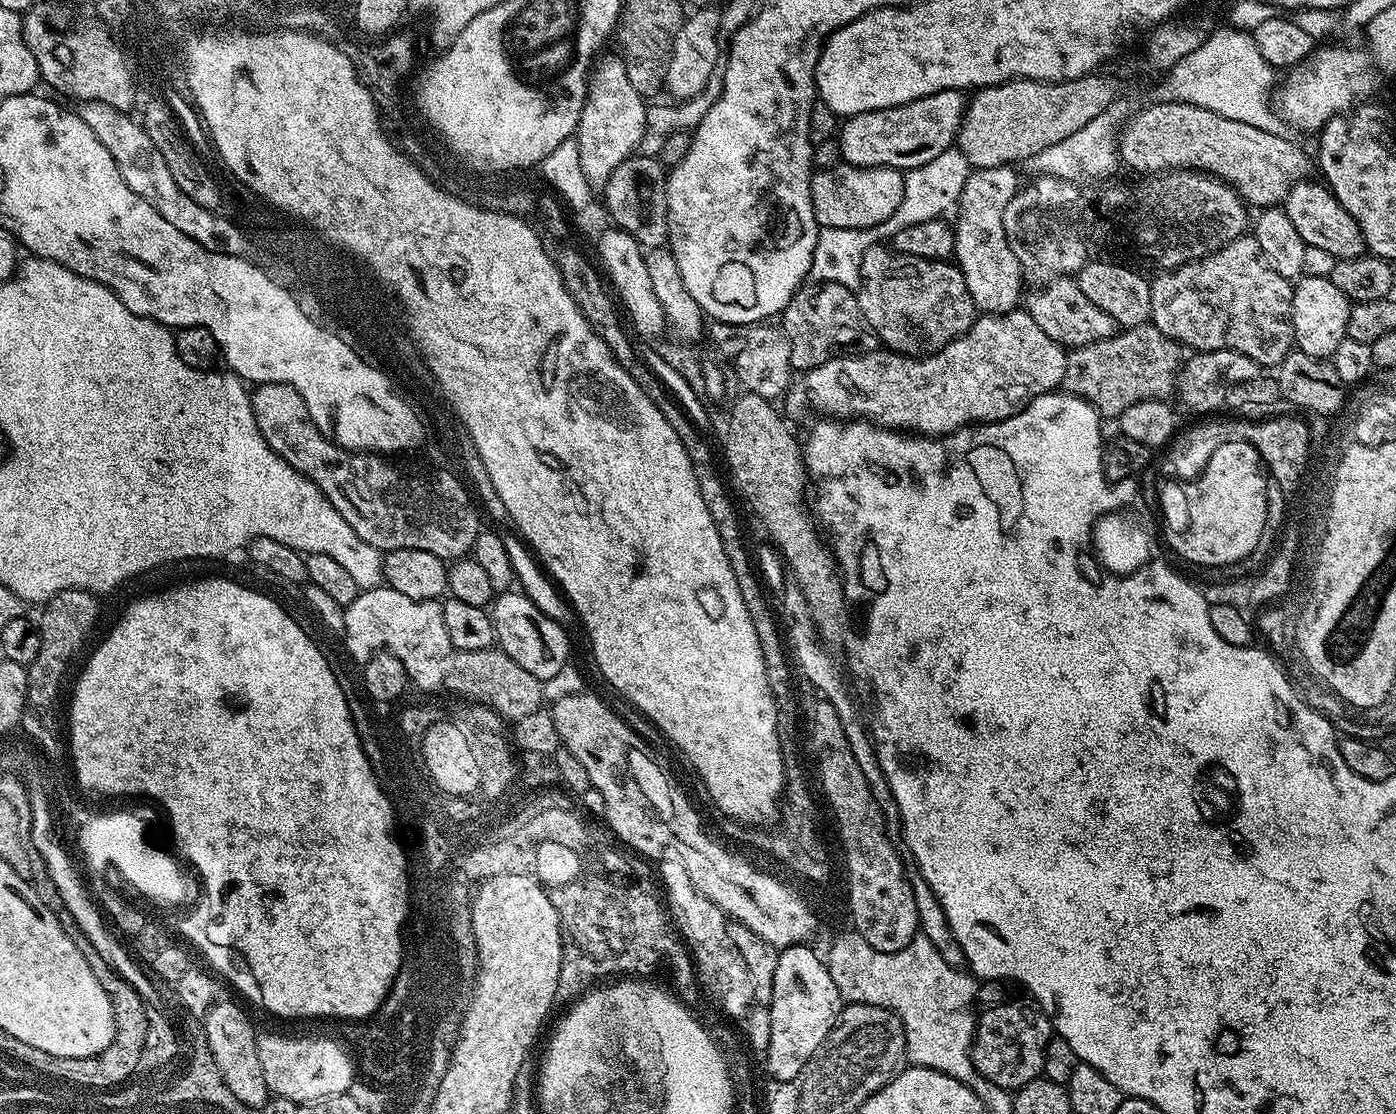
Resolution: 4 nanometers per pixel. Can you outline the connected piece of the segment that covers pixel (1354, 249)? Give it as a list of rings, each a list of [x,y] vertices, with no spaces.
[[[1305,178],[1295,184],[1286,194],[1282,205],[1286,218],[1290,218],[1290,223],[1297,228],[1298,234],[1302,234],[1302,242],[1327,250],[1329,254],[1334,254],[1337,261],[1365,255],[1364,235],[1358,222],[1354,222],[1354,218],[1346,214],[1346,210],[1332,197],[1332,193],[1323,183],[1309,182],[1310,180]]]

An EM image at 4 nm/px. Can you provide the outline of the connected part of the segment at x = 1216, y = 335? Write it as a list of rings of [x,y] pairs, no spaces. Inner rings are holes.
[[[1255,235],[1240,236],[1217,252],[1203,256],[1201,260],[1192,260],[1189,264],[1180,264],[1171,271],[1164,270],[1159,274],[1161,276],[1153,275],[1150,280],[1150,323],[1185,349],[1192,348],[1188,350],[1196,352],[1234,350],[1238,354],[1246,354],[1246,358],[1254,358],[1254,362],[1261,366],[1278,366],[1293,351],[1294,284],[1293,281],[1282,278],[1282,274],[1278,274],[1278,270],[1266,262],[1266,254],[1262,254],[1262,246],[1258,246]]]

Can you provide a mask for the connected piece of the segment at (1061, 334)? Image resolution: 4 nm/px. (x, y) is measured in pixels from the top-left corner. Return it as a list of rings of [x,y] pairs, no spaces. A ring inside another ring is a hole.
[[[1063,276],[1030,292],[1026,296],[1026,310],[1030,318],[1038,322],[1038,327],[1042,329],[1042,334],[1046,334],[1046,338],[1065,350],[1081,348],[1099,340],[1109,340],[1118,331],[1114,318],[1110,318],[1110,314],[1103,310],[1098,310],[1098,306],[1094,306],[1094,302],[1090,302],[1090,298],[1086,298],[1082,290],[1078,290],[1075,279]]]

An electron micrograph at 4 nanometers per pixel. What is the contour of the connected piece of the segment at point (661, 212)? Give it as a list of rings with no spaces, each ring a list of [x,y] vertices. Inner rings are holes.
[[[633,154],[610,174],[608,181],[603,184],[604,204],[608,207],[608,212],[612,215],[611,223],[624,232],[629,232],[636,241],[640,243],[641,249],[651,250],[662,248],[668,242],[668,203],[666,202],[666,182],[668,172],[665,165],[657,157],[642,156]]]

